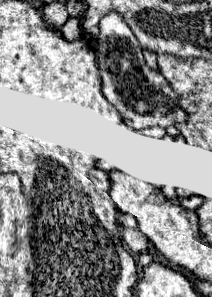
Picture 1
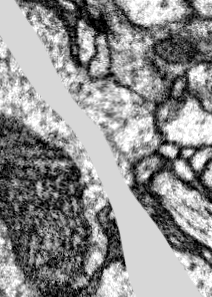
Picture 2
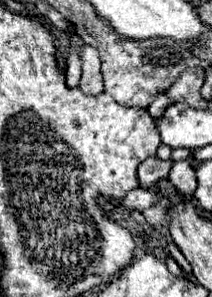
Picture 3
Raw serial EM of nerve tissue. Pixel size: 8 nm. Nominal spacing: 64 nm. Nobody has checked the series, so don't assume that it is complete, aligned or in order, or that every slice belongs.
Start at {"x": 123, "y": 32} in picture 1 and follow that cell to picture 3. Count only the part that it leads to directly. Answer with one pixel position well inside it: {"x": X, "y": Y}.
{"x": 181, "y": 126}

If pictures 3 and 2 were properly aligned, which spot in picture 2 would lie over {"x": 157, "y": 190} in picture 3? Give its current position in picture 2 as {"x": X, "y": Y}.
{"x": 161, "y": 184}

